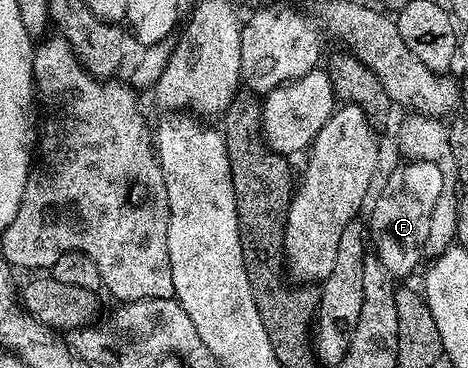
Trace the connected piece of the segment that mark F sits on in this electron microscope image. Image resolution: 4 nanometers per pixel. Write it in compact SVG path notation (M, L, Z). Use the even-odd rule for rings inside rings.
M401 161L401 166L389 176L372 206L372 219L366 222L370 242L376 245L375 257L380 259L393 279L404 280L420 262L420 253L425 253L430 236L432 203L445 193L445 171L437 162ZM420 190L428 190L423 194Z

